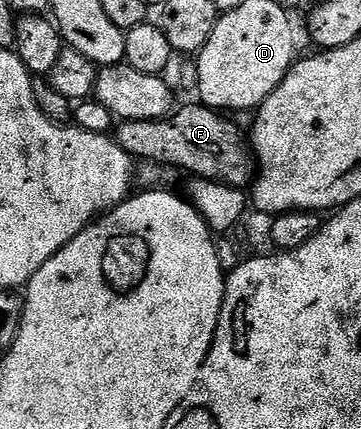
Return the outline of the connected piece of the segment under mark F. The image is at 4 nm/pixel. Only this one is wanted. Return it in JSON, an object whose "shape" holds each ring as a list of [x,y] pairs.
{"shape":[[[194,103],[194,105],[189,105],[186,109],[178,108],[176,111],[169,114],[168,117],[160,117],[159,119],[135,119],[134,121],[121,121],[118,124],[117,133],[115,132],[115,140],[117,144],[121,145],[128,151],[130,157],[136,159],[138,162],[141,161],[154,161],[157,165],[171,165],[175,169],[186,169],[187,172],[191,173],[194,178],[201,178],[203,180],[217,181],[219,184],[245,187],[250,184],[251,178],[255,173],[255,158],[251,148],[250,138],[236,125],[233,121],[228,121],[228,116],[222,115],[216,109],[210,109],[207,105],[202,105],[200,103]]]}

